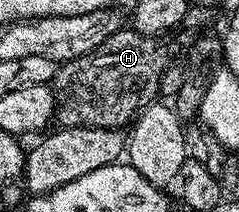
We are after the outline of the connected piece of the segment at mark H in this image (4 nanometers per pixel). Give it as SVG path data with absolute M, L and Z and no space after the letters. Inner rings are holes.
M124 27L89 55L62 62L53 82L58 124L117 130L130 126L160 96L160 81L169 64L168 58L163 58L163 43L163 37L146 37L134 28Z

